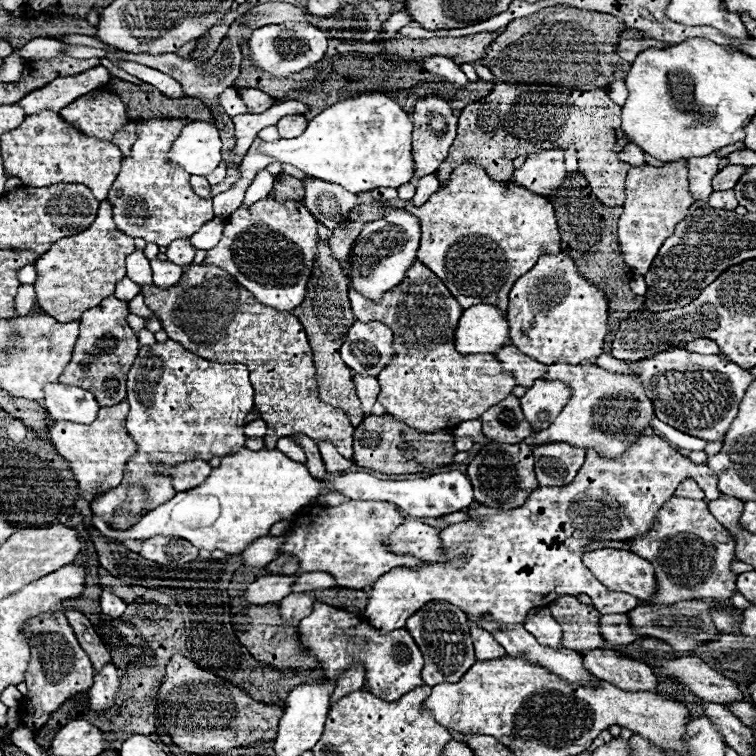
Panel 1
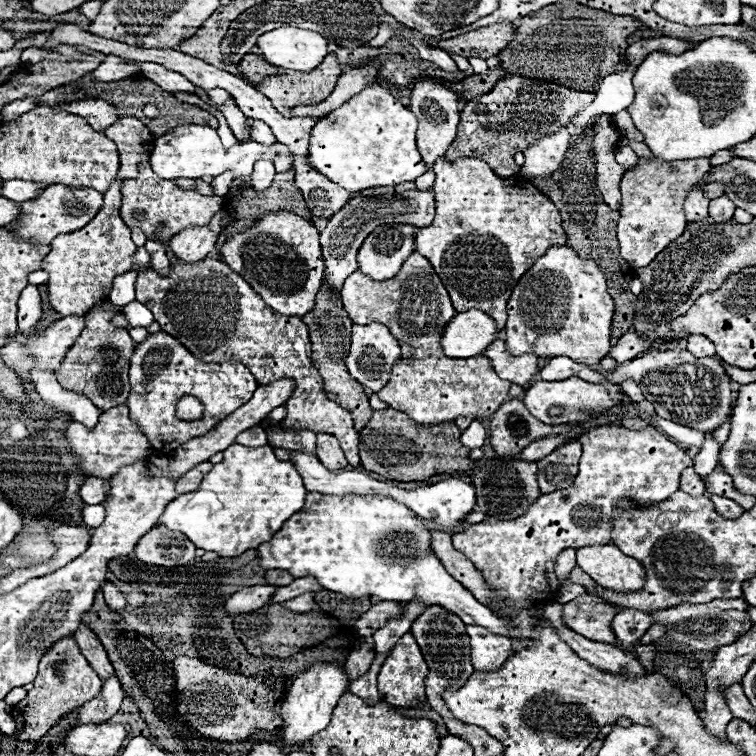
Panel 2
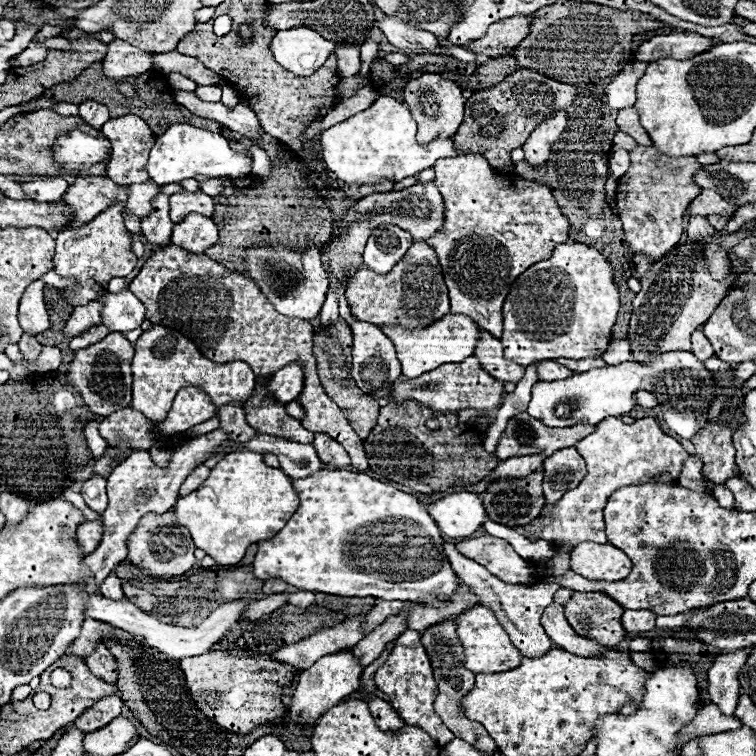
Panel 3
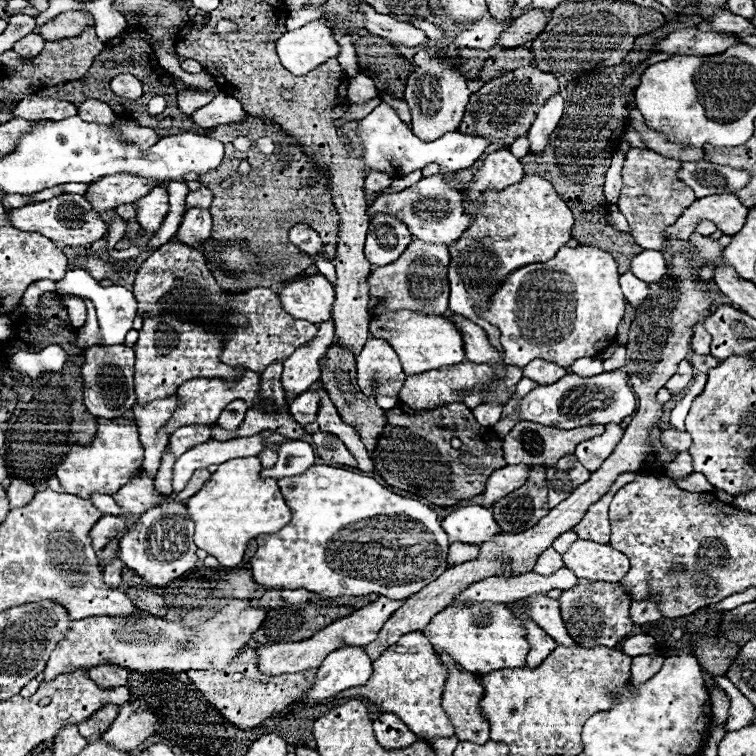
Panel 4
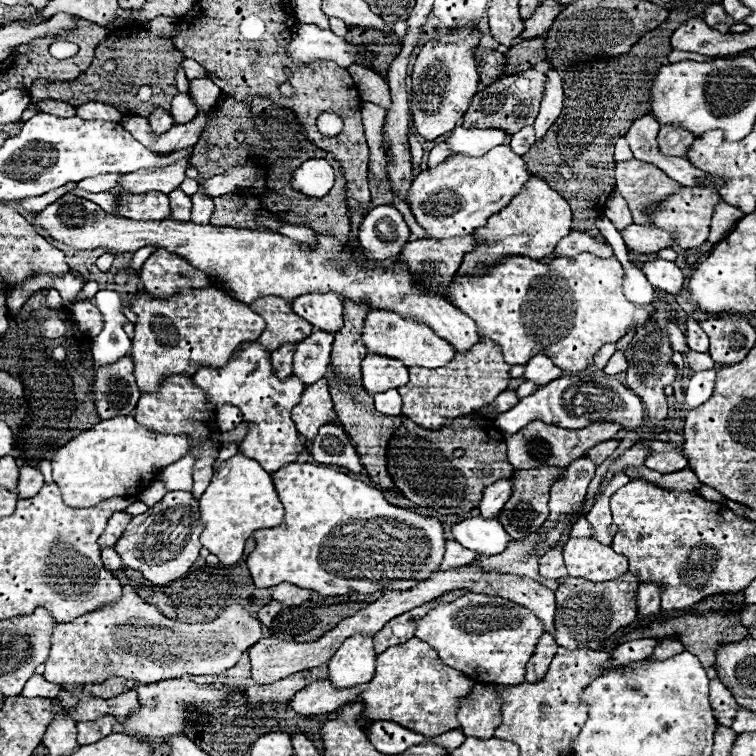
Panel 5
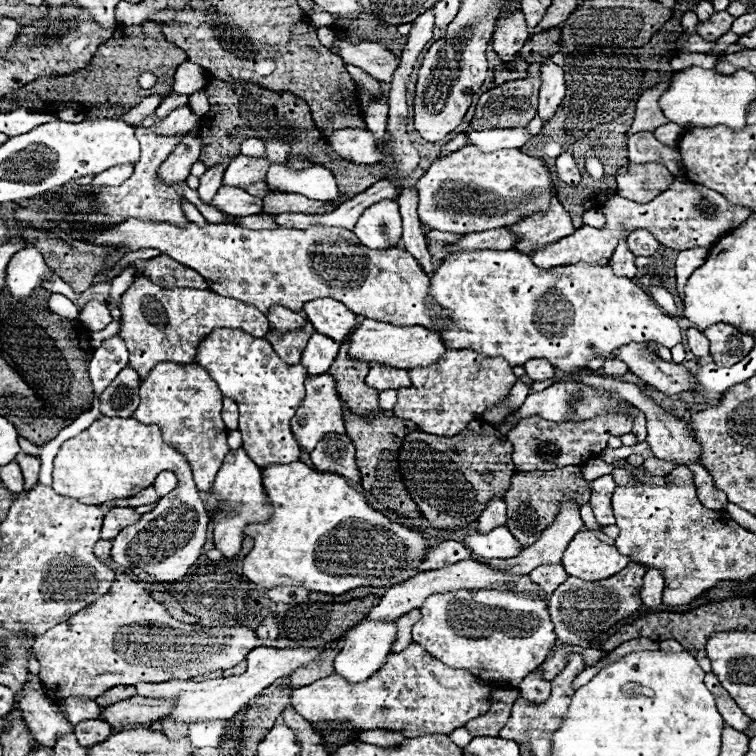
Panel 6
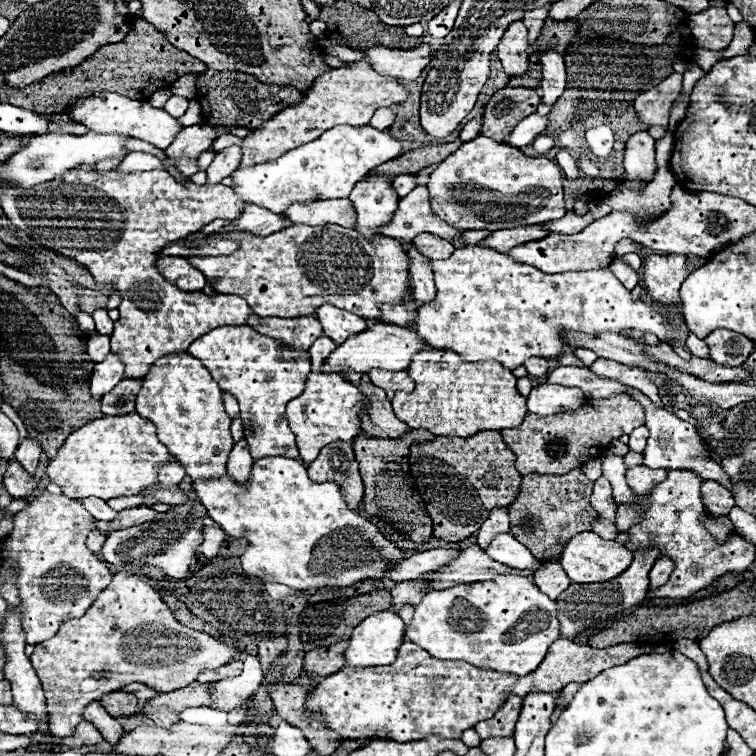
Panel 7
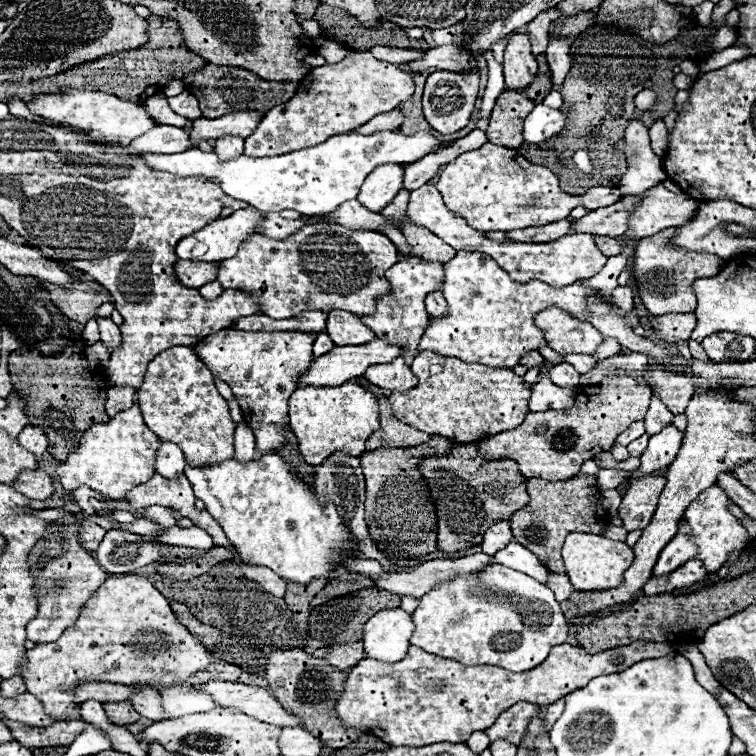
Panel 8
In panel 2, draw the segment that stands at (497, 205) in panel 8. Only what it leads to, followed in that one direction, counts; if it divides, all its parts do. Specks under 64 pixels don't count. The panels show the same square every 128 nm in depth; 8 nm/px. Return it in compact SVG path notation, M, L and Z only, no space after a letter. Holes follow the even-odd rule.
M410 190L410 192L402 192L402 194L382 194L382 196L358 196L352 198L348 202L348 206L344 206L344 210L336 212L332 220L328 220L326 230L320 234L320 244L322 244L322 256L326 262L326 274L328 280L334 288L334 292L338 292L344 284L344 280L348 278L348 274L358 270L358 262L356 262L356 254L358 254L358 246L364 242L364 238L380 224L392 224L392 222L400 222L400 224L414 224L414 226L428 226L428 222L432 222L434 218L434 198L432 198L432 190L426 192L418 192L418 190Z

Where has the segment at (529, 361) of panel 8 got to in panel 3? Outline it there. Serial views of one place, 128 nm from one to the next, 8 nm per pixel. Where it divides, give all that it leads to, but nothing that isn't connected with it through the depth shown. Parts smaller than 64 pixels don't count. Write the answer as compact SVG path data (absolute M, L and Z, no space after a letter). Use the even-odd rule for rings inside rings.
M544 360L544 362L540 362L538 364L538 380L564 380L564 378L568 378L568 376L572 376L574 372L570 370L570 368L566 368L566 366L562 366L562 364L558 364L558 362L554 362L554 360Z

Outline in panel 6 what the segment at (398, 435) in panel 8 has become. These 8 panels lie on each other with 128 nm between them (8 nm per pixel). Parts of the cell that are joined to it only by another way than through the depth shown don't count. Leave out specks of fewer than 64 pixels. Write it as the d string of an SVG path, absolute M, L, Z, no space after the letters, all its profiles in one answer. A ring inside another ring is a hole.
M348 334L344 338L344 342L340 344L340 350L338 350L328 374L334 378L340 398L344 400L344 404L350 410L356 410L356 414L382 412L382 408L378 406L378 392L364 384L370 364L348 356L350 338L352 338L352 334Z

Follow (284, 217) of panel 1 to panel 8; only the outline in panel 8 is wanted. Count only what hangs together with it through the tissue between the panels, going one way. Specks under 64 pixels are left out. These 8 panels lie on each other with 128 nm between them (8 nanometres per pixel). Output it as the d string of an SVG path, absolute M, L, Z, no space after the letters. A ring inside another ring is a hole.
M330 310L326 324L326 332L336 346L356 346L376 338L376 334L372 334L372 330L358 316L344 310Z

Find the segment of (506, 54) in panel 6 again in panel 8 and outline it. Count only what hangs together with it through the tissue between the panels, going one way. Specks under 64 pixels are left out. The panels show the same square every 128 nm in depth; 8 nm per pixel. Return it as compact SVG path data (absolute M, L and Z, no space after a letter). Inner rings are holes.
M514 32L504 50L504 78L508 90L524 90L532 78L536 78L538 64L530 52L528 34Z

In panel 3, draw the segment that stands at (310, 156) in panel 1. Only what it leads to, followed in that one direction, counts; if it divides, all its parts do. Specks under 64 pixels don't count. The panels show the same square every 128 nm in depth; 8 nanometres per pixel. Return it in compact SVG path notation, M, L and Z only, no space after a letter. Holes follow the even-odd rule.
M378 96L366 110L330 126L320 134L320 144L326 168L346 186L380 184L384 180L400 182L432 168L438 158L458 156L452 138L434 140L428 146L420 146L416 142L416 122L410 110L392 96ZM172 124L162 136L156 138L146 170L150 180L160 186L182 182L186 178L196 178L200 174L206 178L244 178L252 172L252 158L244 152L232 150L222 134L202 130L190 124Z

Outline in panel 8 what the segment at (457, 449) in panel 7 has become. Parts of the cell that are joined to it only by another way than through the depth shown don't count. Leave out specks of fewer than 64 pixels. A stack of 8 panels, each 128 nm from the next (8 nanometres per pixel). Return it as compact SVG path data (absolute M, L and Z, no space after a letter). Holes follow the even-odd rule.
M478 442L454 444L444 456L424 456L418 462L428 492L438 514L438 548L456 552L482 542L484 530L500 518L510 518L514 510L528 504L526 478L518 472L514 460L486 460L478 452Z

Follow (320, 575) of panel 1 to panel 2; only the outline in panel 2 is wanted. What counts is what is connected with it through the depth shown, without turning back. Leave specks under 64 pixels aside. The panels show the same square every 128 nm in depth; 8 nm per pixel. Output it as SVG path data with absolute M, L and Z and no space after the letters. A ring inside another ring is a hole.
M304 576L304 578L296 578L292 584L280 588L274 596L272 596L272 602L286 602L288 598L296 598L300 594L306 594L306 592L318 592L322 586L318 584L316 578L312 576Z

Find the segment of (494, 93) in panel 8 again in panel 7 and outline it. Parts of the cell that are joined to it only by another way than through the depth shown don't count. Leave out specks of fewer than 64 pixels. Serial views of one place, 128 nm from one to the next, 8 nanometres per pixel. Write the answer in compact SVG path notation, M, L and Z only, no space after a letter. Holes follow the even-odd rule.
M478 114L474 120L470 120L470 122L460 130L460 140L462 140L462 142L468 142L468 140L472 140L474 136L478 136L478 132L480 132L480 122L482 122L482 114Z

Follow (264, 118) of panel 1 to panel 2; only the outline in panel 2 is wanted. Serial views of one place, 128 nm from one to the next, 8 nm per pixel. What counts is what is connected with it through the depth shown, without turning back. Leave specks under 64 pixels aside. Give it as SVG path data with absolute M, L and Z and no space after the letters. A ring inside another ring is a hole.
M376 61L364 66L364 68L352 68L352 70L344 72L342 78L338 78L336 88L326 102L320 102L316 106L298 106L296 110L292 108L292 116L314 116L314 118L318 118L320 114L326 114L328 110L334 110L336 106L340 106L348 98L352 98L352 94L358 94L360 88L374 84L380 66L381 62ZM231 100L224 105L213 104L218 110L224 112L230 128L239 143L246 143L250 140L250 124L235 101ZM230 171L224 172L223 174L215 177L210 183L214 188L215 195L221 197L225 196L232 186L233 179L233 174Z

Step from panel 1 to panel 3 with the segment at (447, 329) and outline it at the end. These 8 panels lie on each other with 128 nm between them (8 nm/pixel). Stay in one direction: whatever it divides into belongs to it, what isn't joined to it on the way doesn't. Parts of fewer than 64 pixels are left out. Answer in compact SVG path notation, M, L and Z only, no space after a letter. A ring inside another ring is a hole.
M414 242L390 274L372 274L368 268L356 270L346 284L346 302L358 320L376 326L404 326L406 330L430 326L450 312L448 290L442 280L438 258L432 248L424 246L424 242ZM474 355L460 364L444 364L432 372L426 372L418 378L398 378L388 394L388 400L394 404L402 404L404 400L414 400L420 406L426 406L438 414L442 412L460 412L464 408L476 408L482 414L494 412L504 398L504 382L492 378L488 372L480 368L480 362Z

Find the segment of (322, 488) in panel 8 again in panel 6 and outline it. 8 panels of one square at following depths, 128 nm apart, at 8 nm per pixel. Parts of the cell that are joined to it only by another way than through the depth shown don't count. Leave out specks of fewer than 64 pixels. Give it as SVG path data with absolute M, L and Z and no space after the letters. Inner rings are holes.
M326 434L310 456L316 470L340 474L352 482L360 482L360 470L354 460L354 444L346 434Z

